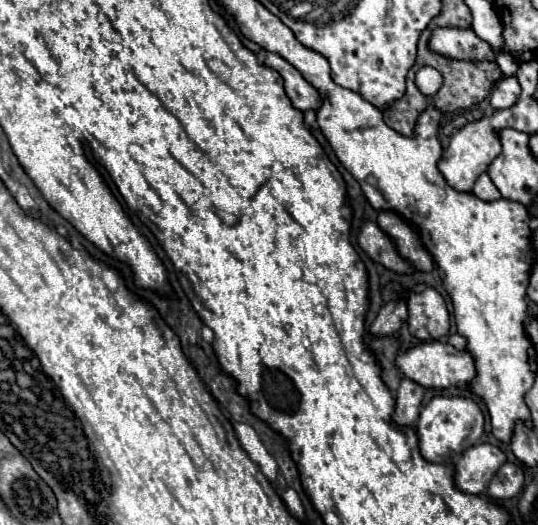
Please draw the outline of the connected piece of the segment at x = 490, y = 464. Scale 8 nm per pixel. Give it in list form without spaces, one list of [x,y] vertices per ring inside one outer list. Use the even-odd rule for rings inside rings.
[[[491,443],[473,445],[455,463],[455,483],[465,493],[481,495],[505,461],[507,457],[499,447]]]

